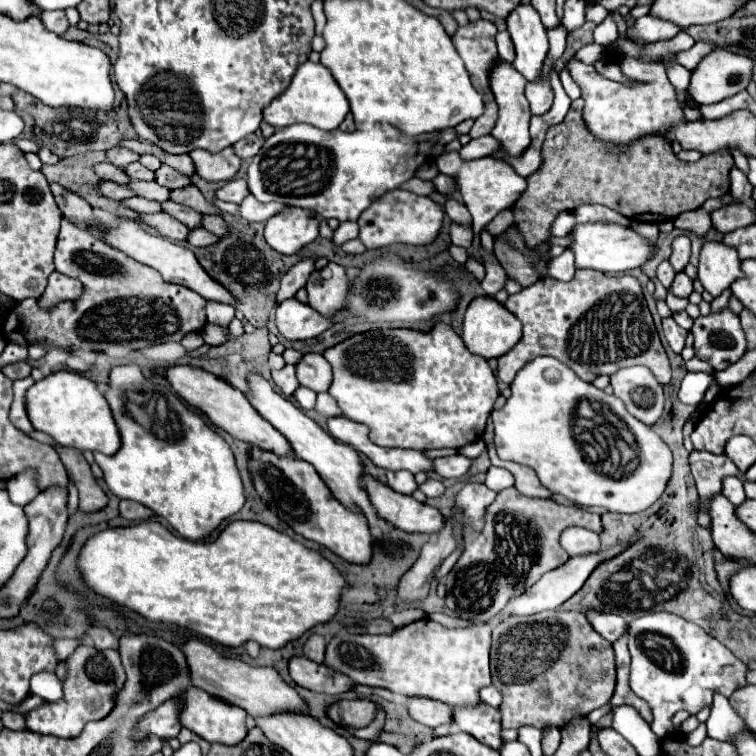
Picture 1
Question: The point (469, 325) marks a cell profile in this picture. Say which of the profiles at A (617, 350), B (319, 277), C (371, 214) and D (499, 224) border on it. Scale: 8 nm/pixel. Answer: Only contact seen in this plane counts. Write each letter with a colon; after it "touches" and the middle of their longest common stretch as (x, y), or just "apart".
A: touches (521, 329)
B: apart
C: apart
D: apart

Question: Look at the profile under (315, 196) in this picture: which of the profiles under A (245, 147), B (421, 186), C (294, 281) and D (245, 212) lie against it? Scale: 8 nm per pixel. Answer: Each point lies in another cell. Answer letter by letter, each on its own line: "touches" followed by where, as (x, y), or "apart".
A: touches (258, 151)
B: touches (406, 180)
C: apart
D: touches (267, 201)

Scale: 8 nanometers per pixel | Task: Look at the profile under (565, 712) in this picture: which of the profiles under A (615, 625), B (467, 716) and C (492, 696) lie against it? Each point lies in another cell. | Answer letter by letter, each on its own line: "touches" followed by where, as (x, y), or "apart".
A: touches (595, 629)
B: touches (500, 718)
C: touches (500, 693)

